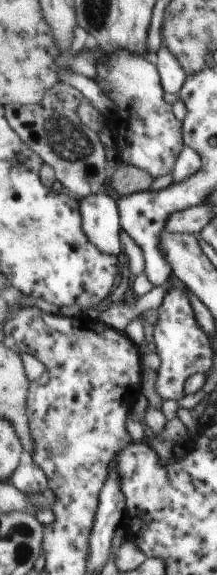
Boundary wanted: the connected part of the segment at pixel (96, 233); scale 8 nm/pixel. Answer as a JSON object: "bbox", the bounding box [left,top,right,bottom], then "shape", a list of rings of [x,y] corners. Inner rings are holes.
{"bbox":[80,191,123,255],"shape":[[[101,191],[81,200],[80,212],[87,239],[99,251],[119,255],[123,227],[117,200]]]}

